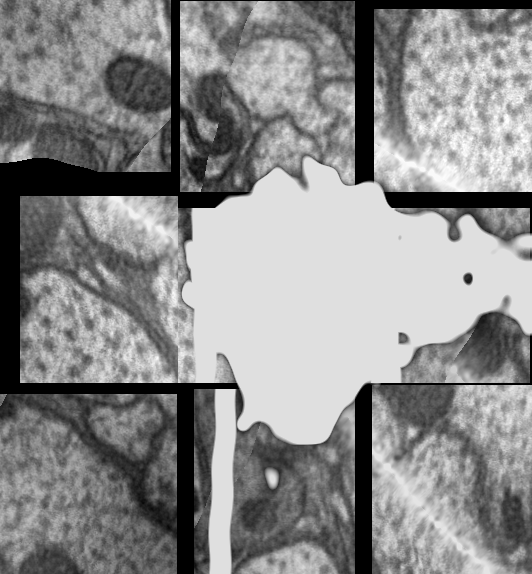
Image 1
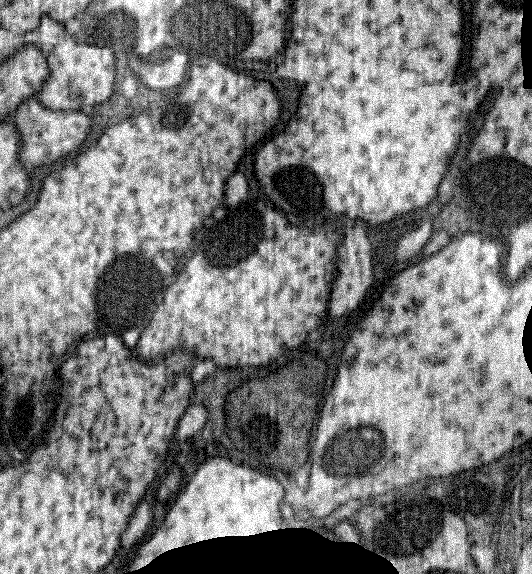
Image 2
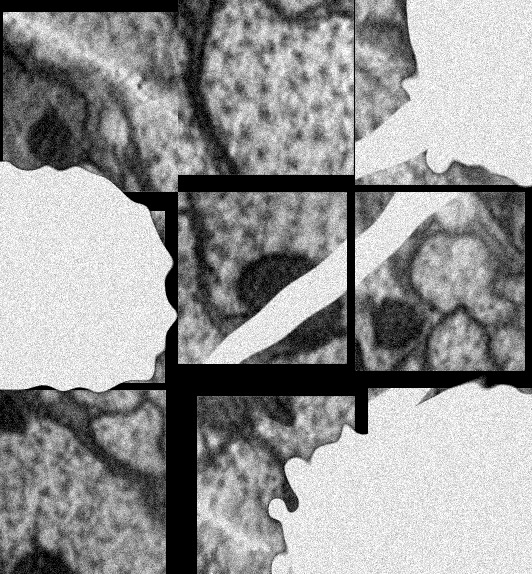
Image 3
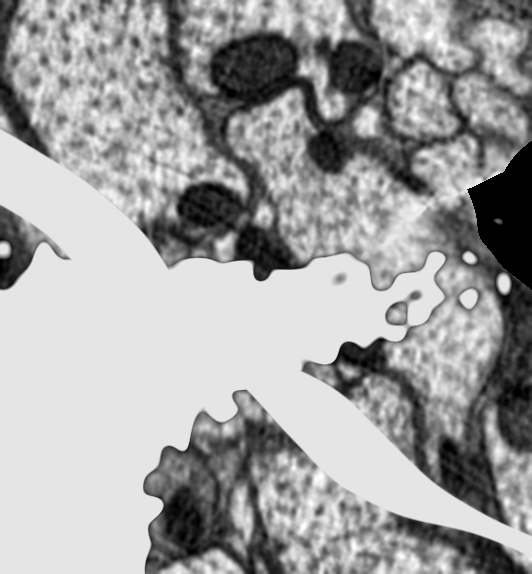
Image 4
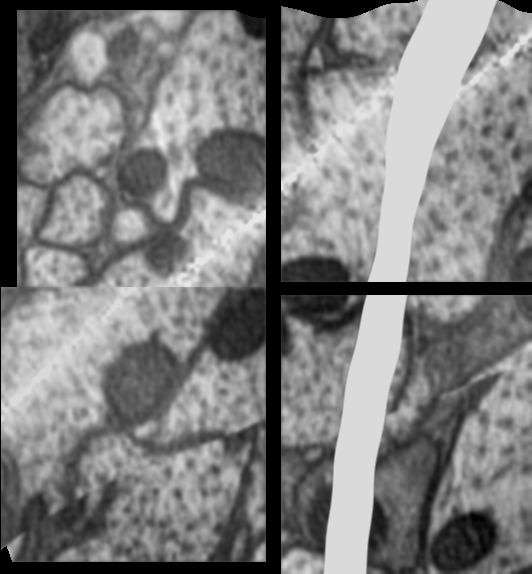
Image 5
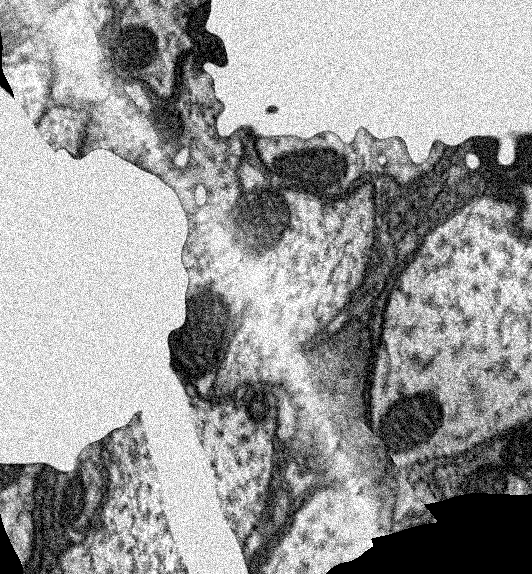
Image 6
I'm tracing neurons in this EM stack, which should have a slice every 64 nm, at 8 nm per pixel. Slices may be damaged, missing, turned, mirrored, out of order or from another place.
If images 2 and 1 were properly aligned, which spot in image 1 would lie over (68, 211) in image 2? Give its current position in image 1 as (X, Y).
(112, 507)

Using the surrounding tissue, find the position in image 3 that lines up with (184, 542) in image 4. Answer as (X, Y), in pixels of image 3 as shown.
(52, 158)

